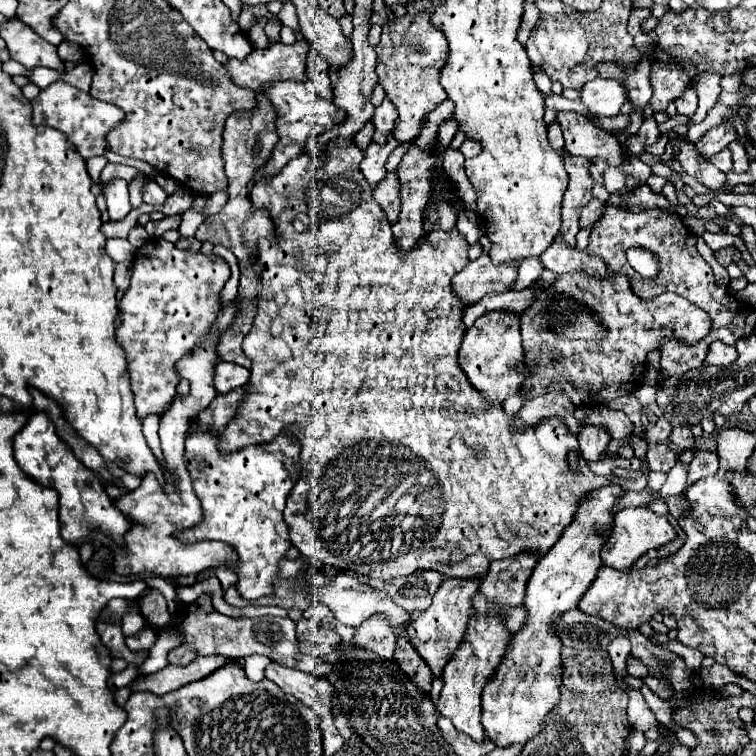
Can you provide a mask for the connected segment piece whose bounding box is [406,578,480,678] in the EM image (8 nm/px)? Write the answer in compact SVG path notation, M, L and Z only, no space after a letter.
M444 578L438 592L434 594L432 606L412 622L412 626L406 628L406 636L412 642L414 650L420 654L420 658L430 666L434 678L442 676L444 666L456 652L456 648L462 644L466 636L466 624L468 616L472 616L472 604L470 596L480 586L478 578Z

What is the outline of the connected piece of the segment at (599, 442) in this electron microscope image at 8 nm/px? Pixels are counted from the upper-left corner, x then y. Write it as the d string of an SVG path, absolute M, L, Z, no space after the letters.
M584 426L580 430L580 434L576 436L578 438L578 450L570 450L568 452L568 464L570 464L570 470L578 470L578 464L576 460L582 458L586 462L594 462L594 460L600 460L604 454L606 454L606 448L608 448L608 434L604 434L604 430L600 428L594 428L594 426Z

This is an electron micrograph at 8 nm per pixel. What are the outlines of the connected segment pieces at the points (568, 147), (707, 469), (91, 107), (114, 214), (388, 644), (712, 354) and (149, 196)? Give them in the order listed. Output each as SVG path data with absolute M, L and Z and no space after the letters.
M560 112L556 120L564 130L564 150L568 154L584 156L588 160L604 158L616 168L624 164L624 148L612 132L594 126L590 118L576 112Z
M696 450L694 458L688 466L688 480L686 488L692 486L694 482L714 476L718 472L718 454L716 452L706 452L706 450Z
M56 80L54 84L50 84L45 89L41 89L38 96L31 101L32 108L32 124L34 126L52 126L56 130L60 130L62 134L66 134L66 140L74 146L74 150L80 150L80 156L86 160L90 156L102 156L106 152L107 142L106 136L114 126L118 126L120 120L124 120L124 112L118 110L114 104L106 104L106 102L100 102L100 100L92 100L86 92L70 86L68 82L62 82L62 80Z
M110 180L102 186L102 194L108 202L108 214L110 220L122 220L130 212L130 200L128 200L128 182L126 180Z
M368 618L360 628L356 628L354 646L372 650L384 660L392 660L396 646L396 632L384 622L384 618Z
M712 342L712 344L710 344L708 356L706 356L706 364L724 368L724 366L732 364L734 360L736 360L736 350L734 350L734 346L730 348L730 346L724 346L722 342Z
M146 180L144 188L142 188L142 198L148 204L164 204L168 194L154 182L154 180Z

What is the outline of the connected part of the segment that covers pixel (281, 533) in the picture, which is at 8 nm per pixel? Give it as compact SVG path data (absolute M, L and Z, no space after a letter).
M192 424L192 430L188 432L184 458L186 458L186 468L192 476L196 496L204 508L204 520L200 522L200 526L194 526L194 528L188 528L186 532L180 532L186 536L182 540L222 540L222 542L230 544L240 556L240 564L236 570L236 574L240 578L240 582L236 584L238 592L244 598L260 596L260 594L262 596L272 594L272 582L278 574L278 562L286 556L286 550L292 546L292 542L288 538L286 522L282 518L288 492L296 484L296 480L290 478L290 470L296 466L296 458L288 456L288 450L292 450L296 444L292 440L292 432L288 430L288 434L280 434L280 438L276 438L270 444L248 446L248 450L240 450L236 454L222 456L216 450L216 438L218 436L212 432L194 432L194 428L196 428L196 424Z

